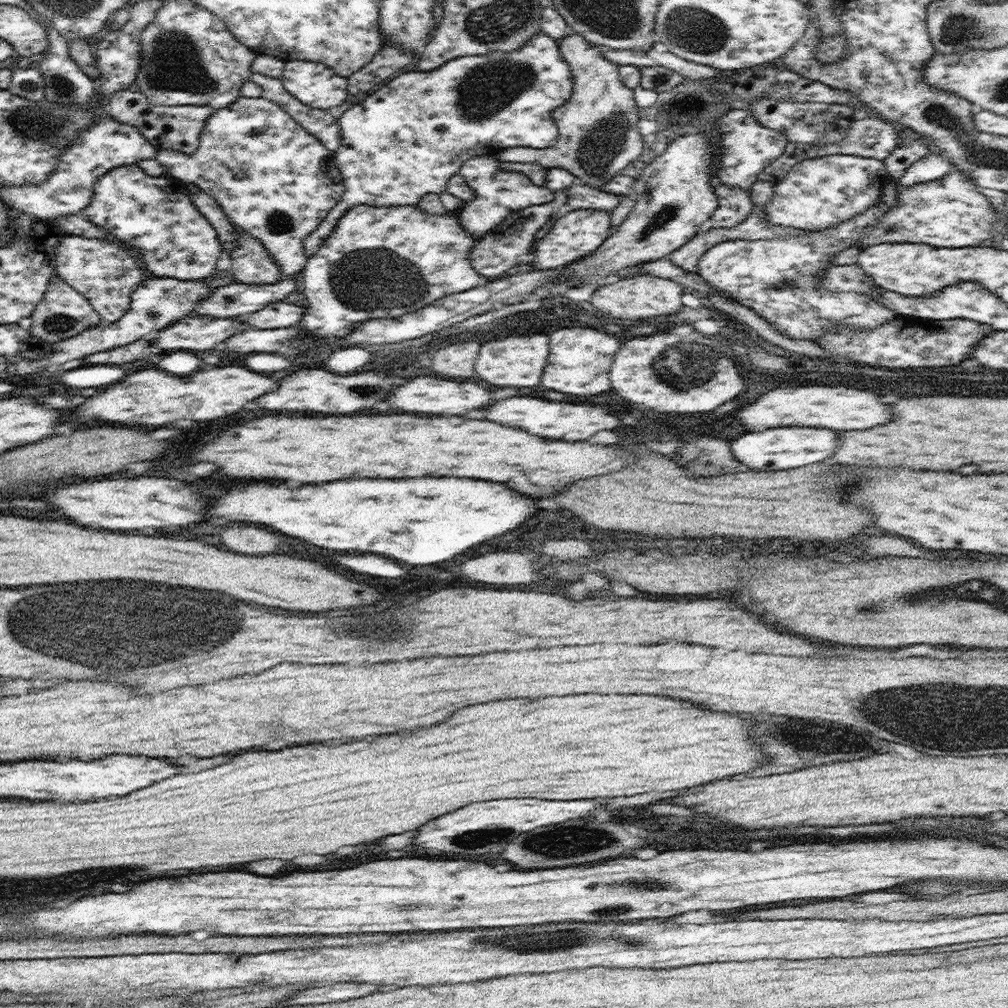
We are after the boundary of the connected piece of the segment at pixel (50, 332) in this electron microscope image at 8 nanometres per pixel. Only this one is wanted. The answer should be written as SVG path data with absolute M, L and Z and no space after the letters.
M50 277L46 291L44 291L44 298L32 311L31 318L32 326L29 329L31 335L48 343L72 338L72 336L76 336L88 328L94 328L98 323L101 323L98 311L94 309L89 300L60 277L55 279Z

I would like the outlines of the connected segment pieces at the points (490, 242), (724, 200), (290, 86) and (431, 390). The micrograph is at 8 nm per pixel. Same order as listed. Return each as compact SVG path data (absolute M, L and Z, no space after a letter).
M559 190L555 192L555 199L552 202L532 205L522 210L516 209L505 220L502 220L494 230L488 231L488 233L482 236L480 242L474 246L475 248L470 252L472 267L480 273L480 276L497 278L500 274L516 266L518 256L530 252L530 248L533 248L534 242L540 235L536 234L536 232L540 232L540 228L544 230L544 228L547 228L550 223L556 220L552 218L566 204L566 199L568 199L566 198L566 190Z
M717 183L714 187L718 198L718 207L716 207L712 216L702 224L702 230L732 228L748 217L752 208L754 208L754 203L752 203L750 195L746 194L746 190Z
M308 60L285 61L284 72L282 72L281 81L285 89L300 100L300 102L322 110L340 106L349 94L348 82L343 76L338 76L332 72L326 64L312 63Z
M416 376L410 378L406 384L396 386L394 392L388 396L388 404L400 412L422 412L422 414L462 414L462 412L472 412L480 410L488 404L492 404L492 394L480 388L478 384L470 382L452 382L452 380L438 380L430 376Z

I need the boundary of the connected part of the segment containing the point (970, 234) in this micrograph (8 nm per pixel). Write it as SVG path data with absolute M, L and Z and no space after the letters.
M957 170L947 176L942 176L934 182L916 184L914 186L897 185L897 202L885 215L884 219L874 227L874 231L869 236L862 239L861 249L876 246L884 243L912 243L912 244L930 244L938 248L962 248L976 247L982 240L990 238L992 228L998 224L996 210L987 196L976 191L976 182Z

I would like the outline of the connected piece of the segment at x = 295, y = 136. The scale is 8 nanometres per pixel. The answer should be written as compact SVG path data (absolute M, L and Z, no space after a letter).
M240 95L226 108L215 110L204 124L198 149L194 153L186 155L176 149L159 149L155 157L173 179L198 186L216 200L221 211L236 227L262 241L267 252L278 263L284 278L300 273L305 267L308 257L304 238L318 228L344 195L344 180L340 170L334 169L330 150L292 119L279 104L264 97Z

